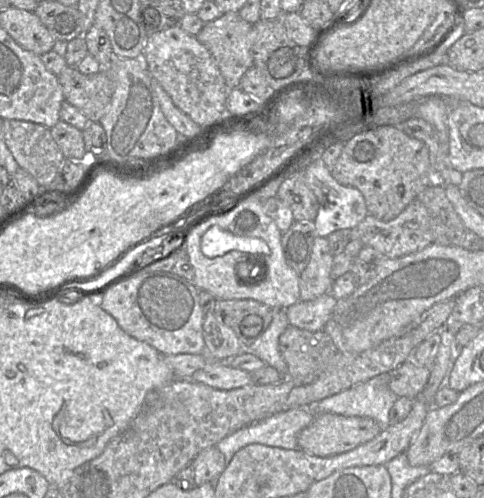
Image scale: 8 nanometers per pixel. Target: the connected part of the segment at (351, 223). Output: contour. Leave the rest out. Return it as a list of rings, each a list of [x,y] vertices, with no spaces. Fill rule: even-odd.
[[[321,158],[306,168],[305,182],[316,196],[319,204],[318,214],[314,220],[316,236],[327,238],[337,230],[347,233],[368,215],[362,193],[354,187],[339,184],[332,177],[330,169],[323,164]]]

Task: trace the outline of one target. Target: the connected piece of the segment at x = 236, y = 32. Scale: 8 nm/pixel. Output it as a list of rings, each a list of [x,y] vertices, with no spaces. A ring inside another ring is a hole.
[[[223,13],[219,18],[205,23],[196,38],[212,55],[228,89],[239,88],[243,75],[254,66],[254,25],[242,19],[239,13]]]

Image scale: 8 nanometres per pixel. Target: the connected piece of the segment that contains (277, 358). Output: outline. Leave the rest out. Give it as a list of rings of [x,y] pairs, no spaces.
[[[285,309],[276,310],[274,318],[267,330],[253,348],[249,349],[266,365],[275,368],[284,378],[287,376],[287,365],[279,351],[279,337],[289,326]]]

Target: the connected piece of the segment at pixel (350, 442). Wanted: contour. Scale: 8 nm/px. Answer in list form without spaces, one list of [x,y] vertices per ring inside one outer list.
[[[315,413],[314,420],[297,436],[298,448],[314,456],[348,452],[375,438],[382,429],[371,418]]]

